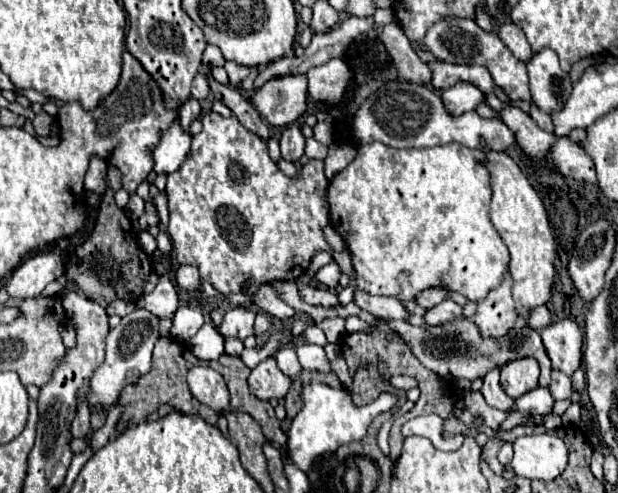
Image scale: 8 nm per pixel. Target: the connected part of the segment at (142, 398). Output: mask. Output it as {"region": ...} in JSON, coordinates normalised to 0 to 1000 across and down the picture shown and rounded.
{"region":[[[256,686],[252,702],[249,702],[249,718],[246,718],[243,755],[233,759],[220,779],[204,783],[204,791],[197,791],[197,807],[191,807],[191,819],[201,824],[201,836],[197,836],[197,844],[188,860],[188,872],[201,876],[207,864],[233,856],[236,844],[252,836],[259,819],[275,819],[288,836],[311,840],[311,844],[327,844],[337,860],[350,860],[353,840],[337,824],[324,824],[324,815],[307,799],[307,791],[301,783],[301,759],[317,738],[320,738],[320,730],[304,714],[304,706],[298,698],[282,694],[278,686]]]}

